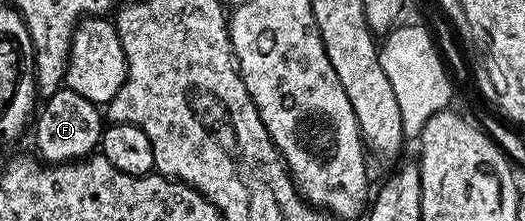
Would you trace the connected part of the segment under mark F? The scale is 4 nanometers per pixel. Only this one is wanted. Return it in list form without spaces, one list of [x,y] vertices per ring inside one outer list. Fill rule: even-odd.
[[[65,85],[56,93],[45,96],[44,102],[46,104],[43,107],[41,104],[33,124],[34,147],[38,150],[37,158],[43,164],[73,163],[99,150],[104,130],[104,115],[99,104],[88,101],[88,97],[80,97],[80,93]]]

